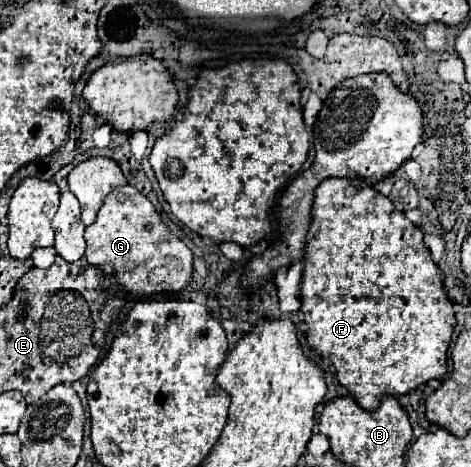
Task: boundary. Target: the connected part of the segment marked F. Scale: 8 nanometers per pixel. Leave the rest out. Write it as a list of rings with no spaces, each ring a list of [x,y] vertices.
[[[327,178],[315,190],[315,200],[311,208],[311,224],[307,230],[307,244],[305,244],[305,260],[303,260],[303,278],[301,278],[301,312],[303,322],[307,324],[307,342],[309,346],[323,358],[329,358],[335,366],[337,380],[341,386],[349,390],[355,402],[363,410],[377,410],[379,402],[385,396],[401,396],[409,390],[415,390],[419,384],[425,384],[431,378],[443,380],[447,376],[447,350],[451,344],[453,328],[455,328],[455,312],[453,304],[443,290],[441,270],[431,260],[429,250],[423,244],[423,232],[417,228],[395,204],[377,192],[373,186],[367,186],[363,180],[349,180],[349,178]]]

